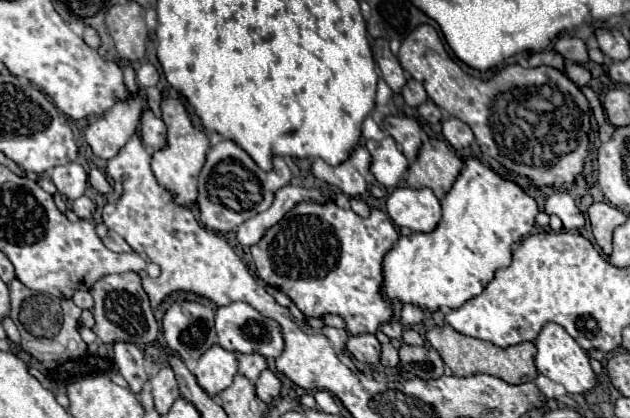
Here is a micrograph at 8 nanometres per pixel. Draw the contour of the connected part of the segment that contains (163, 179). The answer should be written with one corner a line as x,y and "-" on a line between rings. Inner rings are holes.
165,95
161,109
163,109
163,121
167,125
167,147
163,151
153,153
151,167
153,167
155,179
161,187
165,187
173,195
175,205
181,205
181,207
197,205
197,175
205,163
209,141
203,131
197,131
191,125
191,119
187,117
185,107
177,99
171,99
169,95

